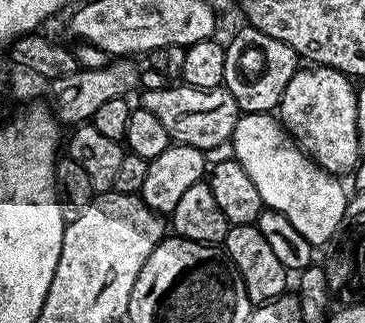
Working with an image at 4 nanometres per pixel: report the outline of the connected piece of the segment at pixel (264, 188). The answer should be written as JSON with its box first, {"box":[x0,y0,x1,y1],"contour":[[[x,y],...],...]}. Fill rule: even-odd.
{"box":[230,113,349,245],"contour":[[[271,113],[240,114],[235,131],[231,134],[230,146],[235,147],[234,158],[239,160],[245,173],[249,173],[253,185],[257,185],[257,193],[261,193],[264,208],[289,217],[293,229],[297,229],[297,233],[301,233],[305,241],[309,241],[312,245],[326,245],[333,237],[337,225],[341,225],[341,217],[347,208],[349,195],[348,192],[343,192],[343,187],[339,184],[342,182],[336,176],[323,170],[312,156],[300,149],[291,138],[290,131]]]}

